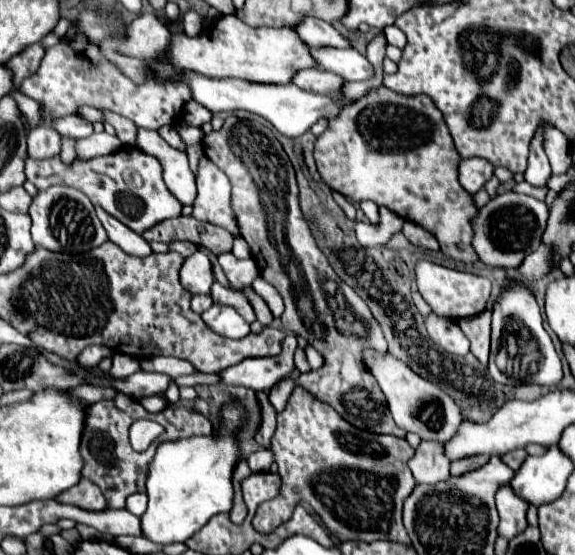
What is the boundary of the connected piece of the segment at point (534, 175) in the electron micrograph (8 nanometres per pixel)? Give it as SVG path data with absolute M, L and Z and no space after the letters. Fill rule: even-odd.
M543 126L537 130L537 136L533 138L531 142L531 154L529 154L529 166L525 170L525 182L529 182L531 186L537 186L537 188L543 188L547 186L547 180L553 176L551 172L551 166L549 166L549 160L543 152Z

